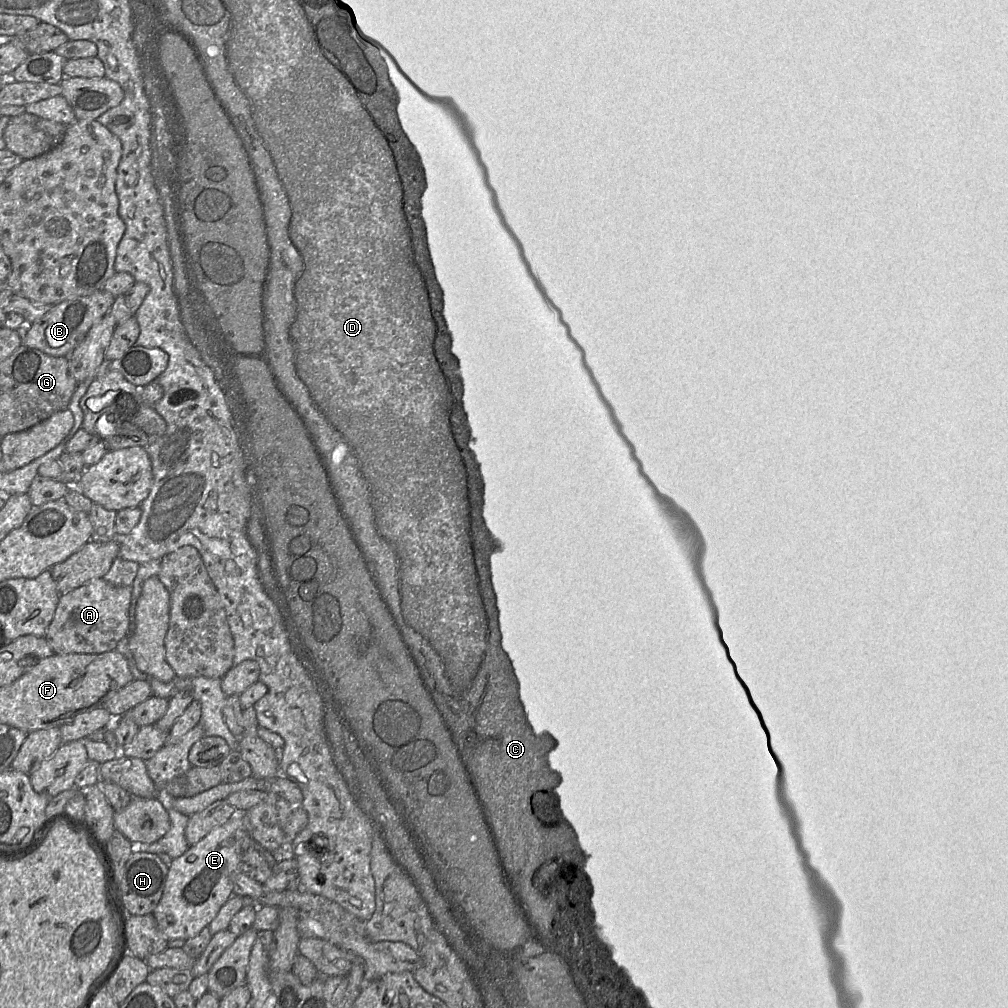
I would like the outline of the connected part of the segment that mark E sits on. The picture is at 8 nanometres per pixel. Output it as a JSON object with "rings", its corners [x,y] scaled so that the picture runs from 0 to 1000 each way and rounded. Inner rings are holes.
{"rings":[[[235,805],[221,818],[212,821],[179,850],[171,852],[160,892],[152,904],[157,921],[166,933],[187,933],[196,928],[232,888],[231,869],[240,861],[241,832],[246,827],[243,807]]]}

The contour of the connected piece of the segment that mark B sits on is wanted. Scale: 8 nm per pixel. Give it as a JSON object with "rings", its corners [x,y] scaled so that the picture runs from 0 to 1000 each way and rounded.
{"rings":[[[104,287],[91,293],[64,298],[53,304],[40,317],[28,322],[24,342],[54,354],[68,354],[87,328],[109,312],[114,295]]]}

